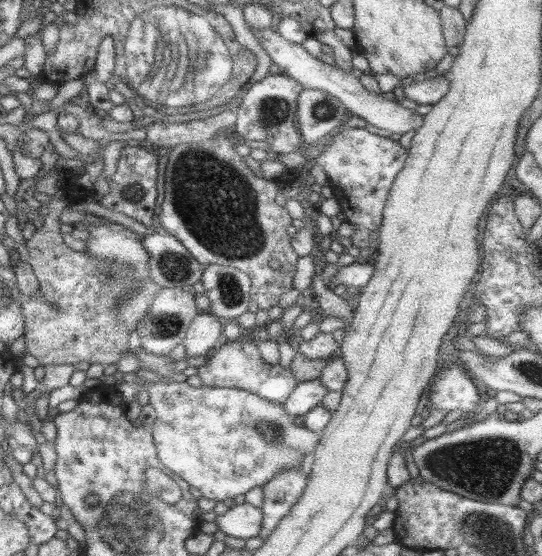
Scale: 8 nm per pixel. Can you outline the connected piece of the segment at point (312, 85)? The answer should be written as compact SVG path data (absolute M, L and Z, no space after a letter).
M249 28L251 33L258 39L260 46L266 51L272 62L272 68L285 77L291 85L298 84L301 89L315 89L324 92L326 95L338 100L351 116L364 120L374 128L383 129L391 134L404 135L411 130L416 131L422 123L422 116L413 110L402 108L396 100L387 100L381 93L372 94L362 88L359 78L352 76L350 72L344 72L334 66L324 64L317 58L313 58L299 44L290 44L287 40L280 38L280 35L273 28L254 29Z

